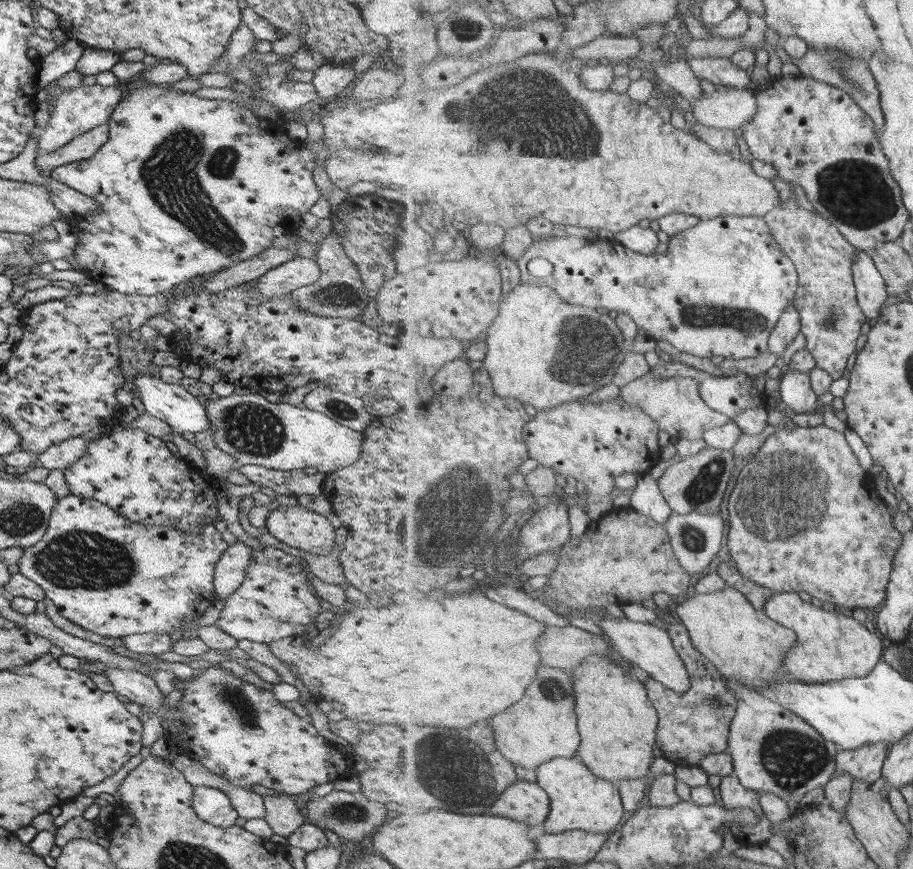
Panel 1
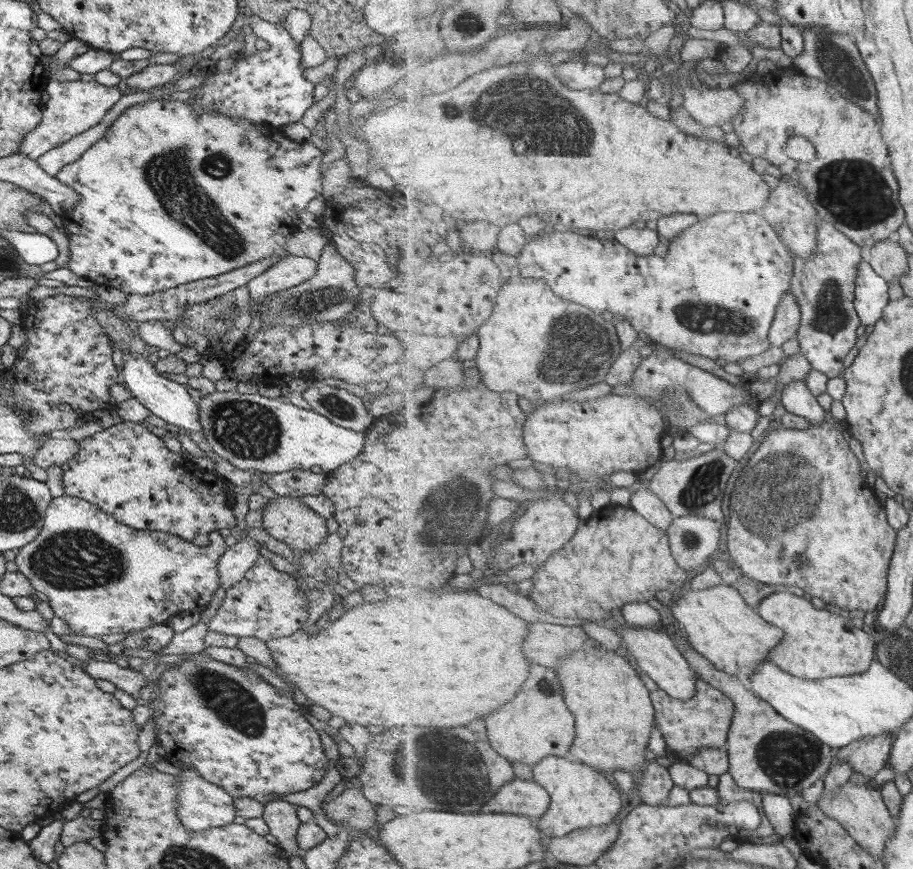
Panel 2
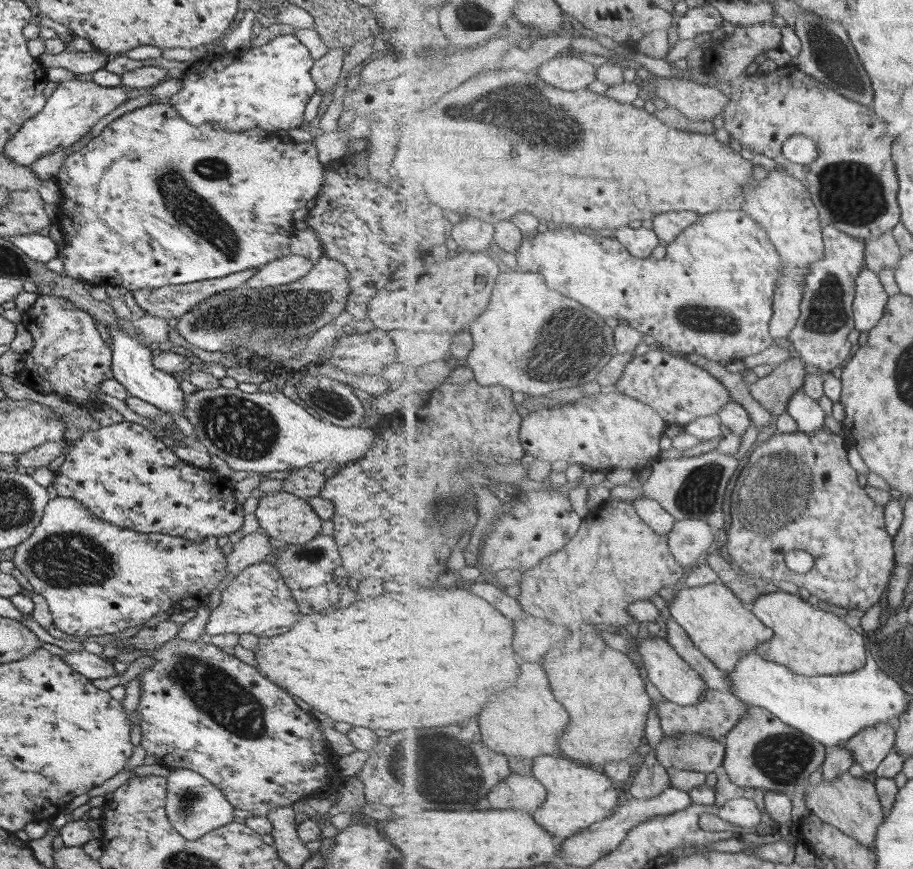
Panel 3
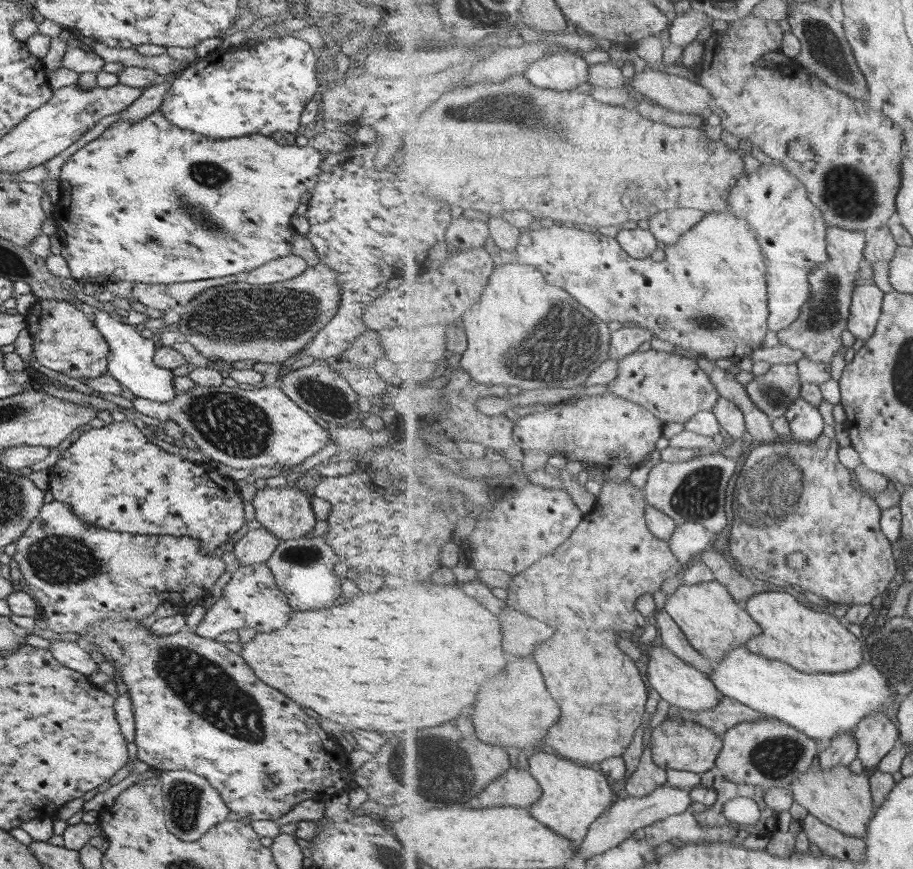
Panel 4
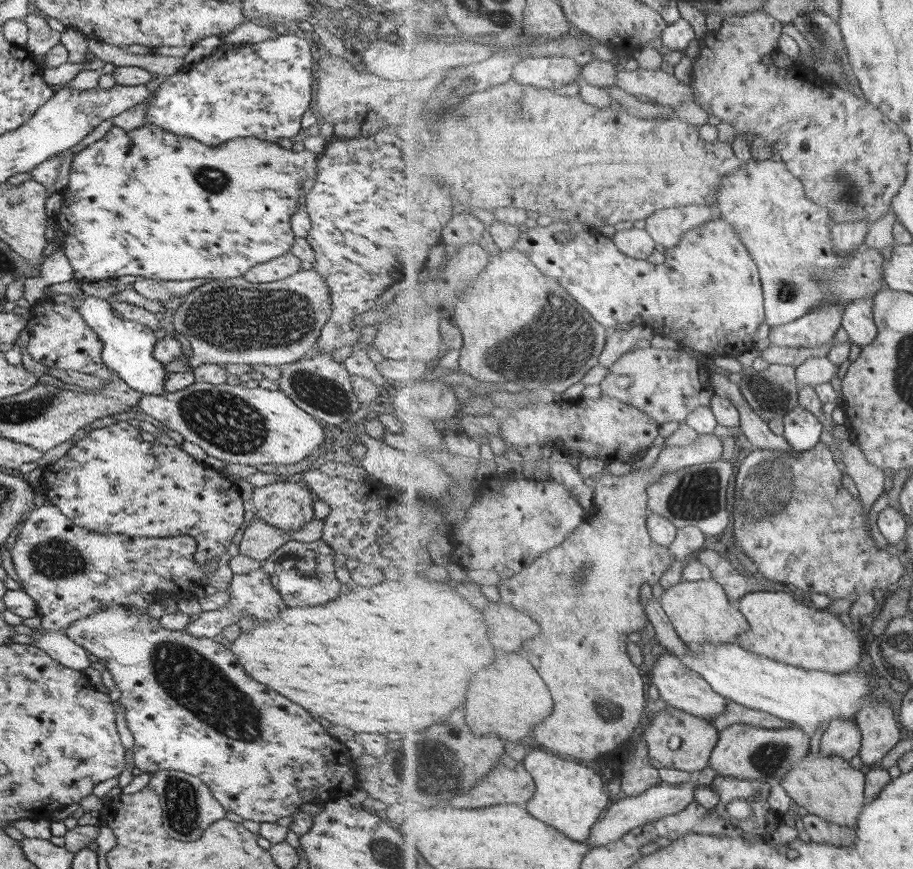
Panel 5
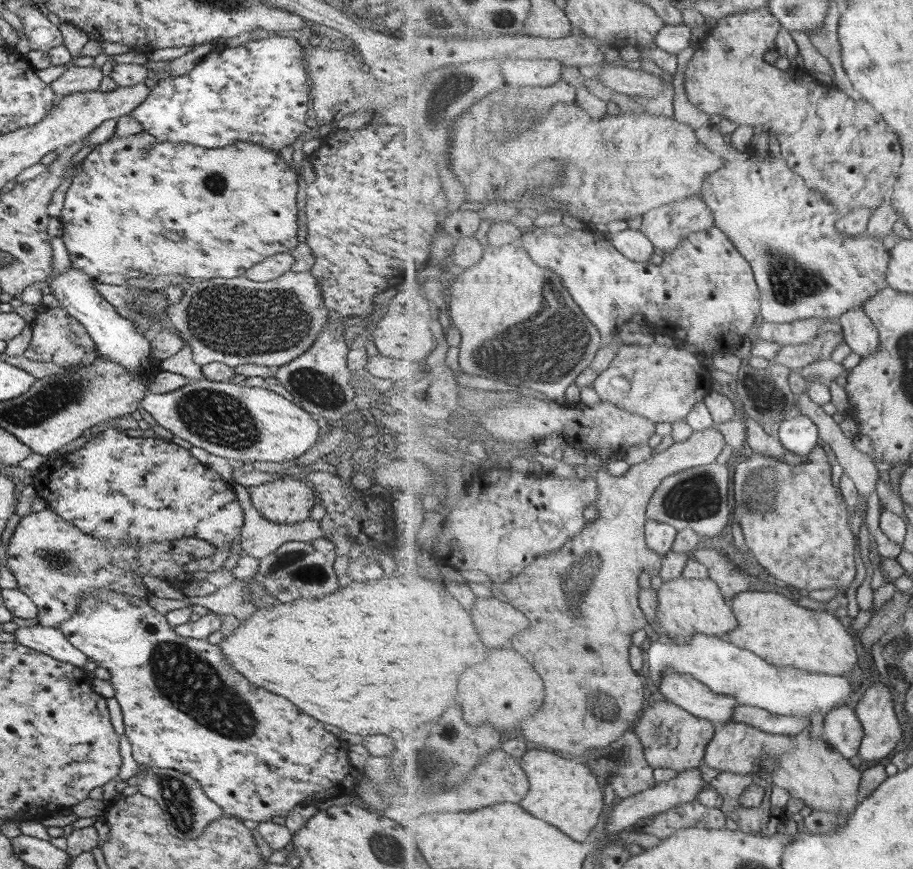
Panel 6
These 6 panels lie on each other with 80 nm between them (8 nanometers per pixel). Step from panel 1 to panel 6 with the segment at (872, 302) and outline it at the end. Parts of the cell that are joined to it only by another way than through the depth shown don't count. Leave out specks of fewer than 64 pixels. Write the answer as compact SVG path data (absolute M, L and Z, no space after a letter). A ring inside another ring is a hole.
M863 305L842 314L838 321L843 327L845 341L853 352L866 357L879 350L880 332Z

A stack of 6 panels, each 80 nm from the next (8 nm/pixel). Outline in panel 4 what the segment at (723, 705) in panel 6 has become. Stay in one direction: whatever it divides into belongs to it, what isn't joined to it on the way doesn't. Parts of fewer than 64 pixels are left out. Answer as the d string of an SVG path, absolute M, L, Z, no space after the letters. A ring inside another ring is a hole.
M664 644L648 646L649 662L647 676L650 686L668 703L687 710L704 711L719 704L722 693L714 682L704 672L697 670L692 664L680 659L669 647Z

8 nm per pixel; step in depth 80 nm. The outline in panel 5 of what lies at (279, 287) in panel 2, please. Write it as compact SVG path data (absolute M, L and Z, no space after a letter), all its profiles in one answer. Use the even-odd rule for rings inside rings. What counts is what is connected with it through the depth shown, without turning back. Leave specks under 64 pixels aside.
M290 252L252 266L243 278L252 283L275 282L300 271L300 260Z

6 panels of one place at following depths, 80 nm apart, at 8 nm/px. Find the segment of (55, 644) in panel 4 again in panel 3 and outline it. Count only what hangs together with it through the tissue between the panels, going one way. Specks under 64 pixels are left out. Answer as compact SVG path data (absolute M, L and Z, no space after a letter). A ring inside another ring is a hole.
M84 650L69 651L61 658L65 664L68 664L74 671L82 674L90 681L95 680L95 678L105 679L116 675L115 670L107 660L101 659L97 654Z

